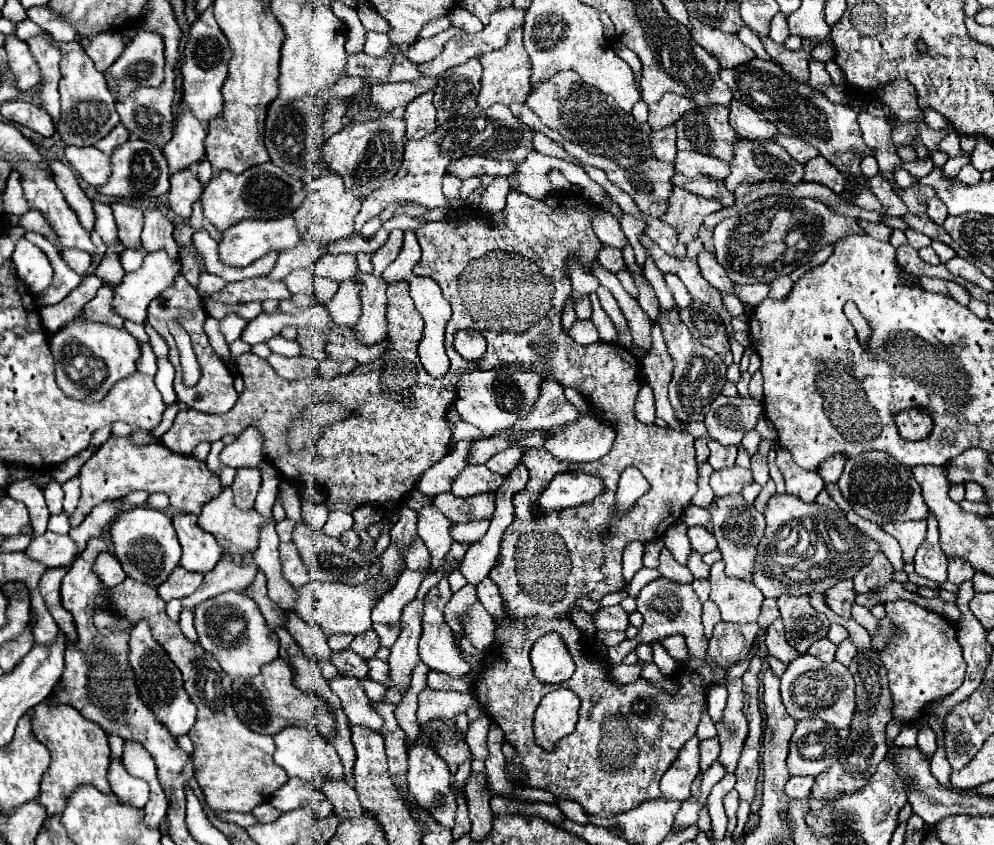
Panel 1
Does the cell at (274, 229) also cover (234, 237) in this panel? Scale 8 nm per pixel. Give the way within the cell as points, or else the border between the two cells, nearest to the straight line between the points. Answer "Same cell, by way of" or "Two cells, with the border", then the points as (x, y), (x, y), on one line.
Same cell, by way of (238, 242)

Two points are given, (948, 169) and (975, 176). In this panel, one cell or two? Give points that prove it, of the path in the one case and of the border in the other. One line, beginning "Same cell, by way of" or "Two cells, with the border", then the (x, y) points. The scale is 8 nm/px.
Two cells, with the border (956, 177), (957, 174), (959, 174), (959, 172), (961, 171), (961, 168), (963, 168), (963, 166), (969, 165), (971, 163)

